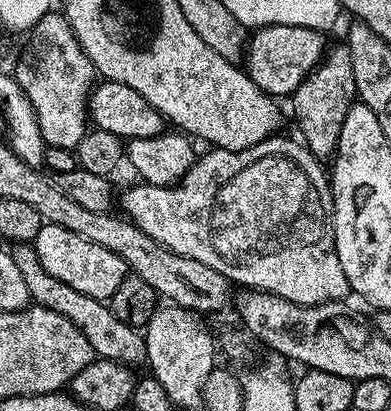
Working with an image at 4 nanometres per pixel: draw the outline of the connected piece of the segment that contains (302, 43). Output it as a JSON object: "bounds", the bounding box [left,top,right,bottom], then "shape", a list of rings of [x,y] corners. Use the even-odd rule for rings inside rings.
{"bounds":[244,24,328,98],"shape":[[[269,24],[249,37],[244,53],[244,71],[260,86],[260,90],[275,98],[293,97],[294,91],[314,71],[328,51],[327,37],[314,28]]]}

